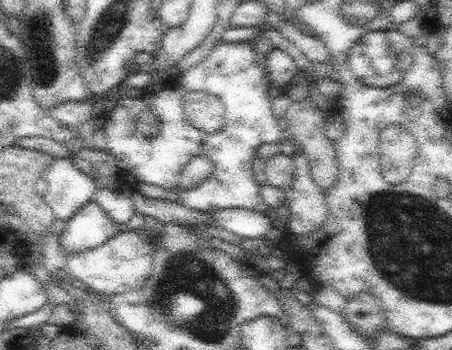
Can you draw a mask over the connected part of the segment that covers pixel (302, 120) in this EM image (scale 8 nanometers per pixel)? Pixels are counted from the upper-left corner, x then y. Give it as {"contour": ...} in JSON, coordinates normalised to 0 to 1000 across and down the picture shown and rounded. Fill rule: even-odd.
{"contour":[[[675,280],[673,289],[644,291],[628,343],[628,363],[635,369],[637,389],[655,414],[664,414],[666,429],[681,446],[692,514],[715,551],[726,551],[735,540],[750,494],[750,457],[739,403],[721,386],[723,366],[719,357],[730,329],[732,323],[706,314],[686,291],[686,283]]]}

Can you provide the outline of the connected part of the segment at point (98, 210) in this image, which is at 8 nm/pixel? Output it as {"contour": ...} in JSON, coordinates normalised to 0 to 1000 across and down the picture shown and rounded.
{"contour":[[[206,569],[150,629],[131,694],[144,731],[206,720],[239,691],[261,651],[263,640]]]}

